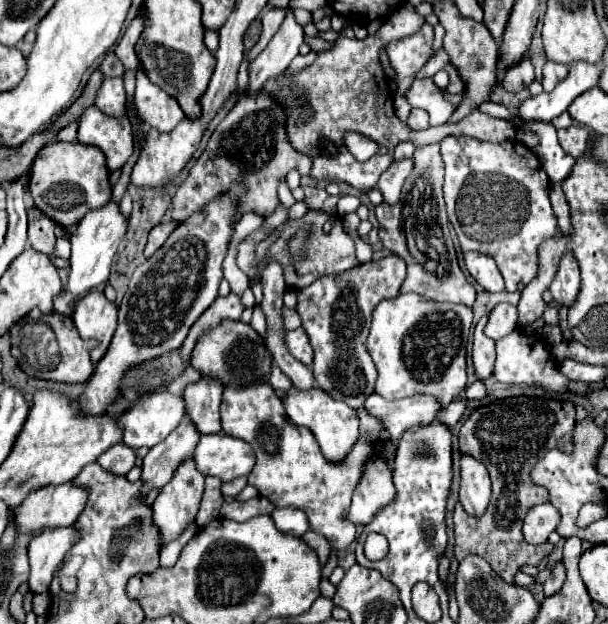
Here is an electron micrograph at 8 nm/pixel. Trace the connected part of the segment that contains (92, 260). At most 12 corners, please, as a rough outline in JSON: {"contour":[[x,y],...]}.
{"contour":[[109,201],[73,229],[71,273],[53,313],[107,281],[127,231]]}

